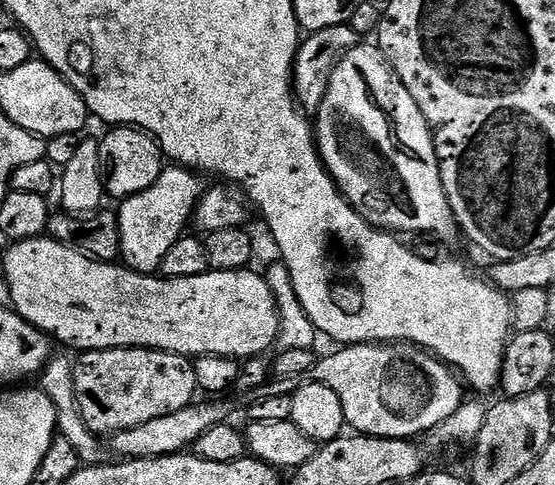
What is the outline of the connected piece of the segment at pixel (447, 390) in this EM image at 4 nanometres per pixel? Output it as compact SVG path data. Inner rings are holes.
M413 342L347 344L339 348L335 355L327 354L324 358L322 355L311 371L314 373L314 382L325 384L333 388L333 392L337 392L341 408L347 417L346 425L352 431L368 434L370 438L418 439L418 434L438 429L465 401L465 386L460 375L442 358L435 357L431 351L424 350L422 346L416 346Z

